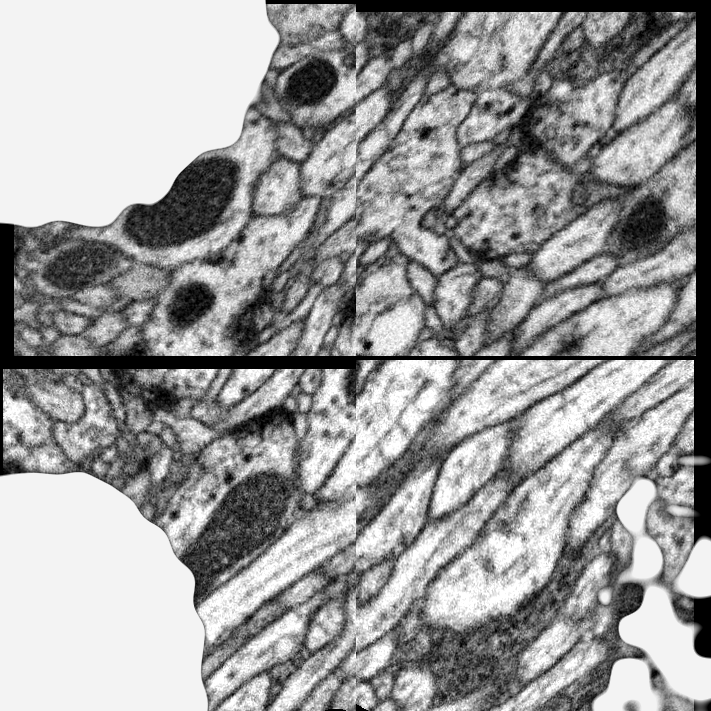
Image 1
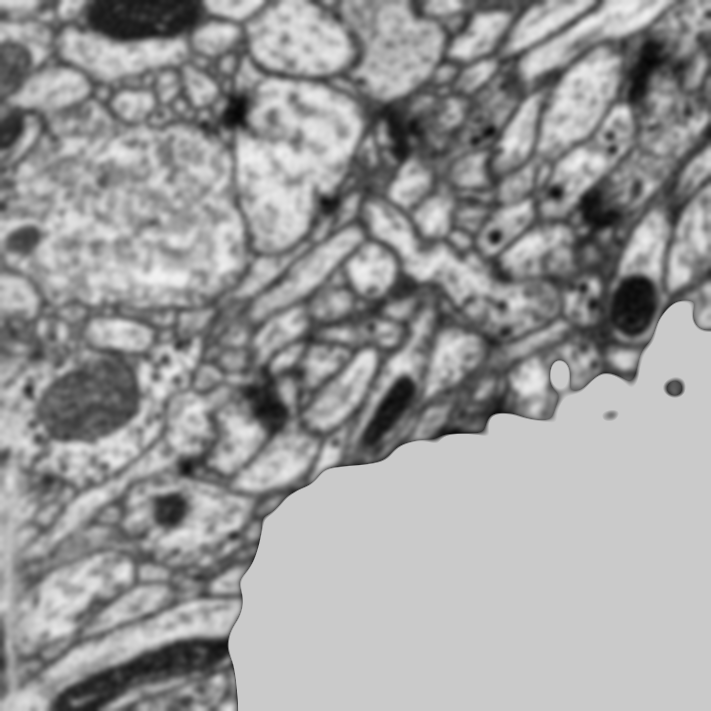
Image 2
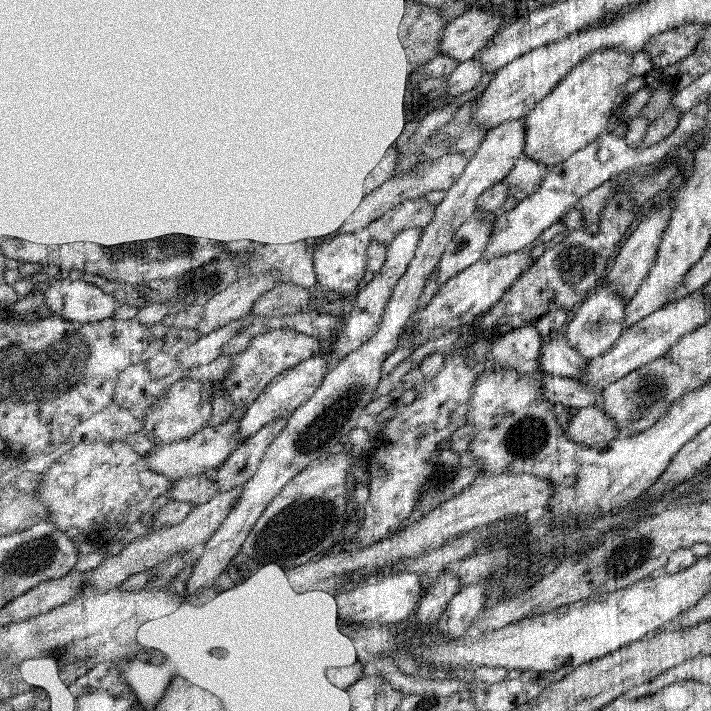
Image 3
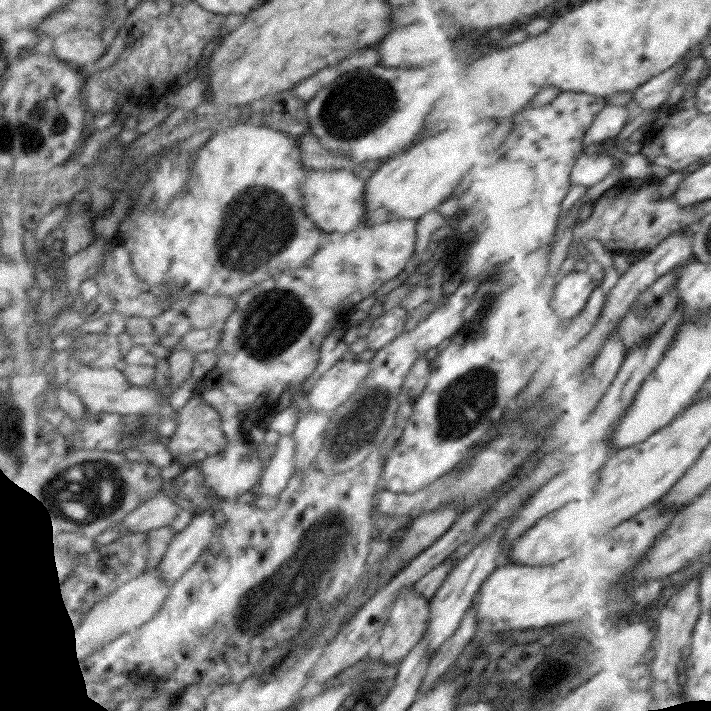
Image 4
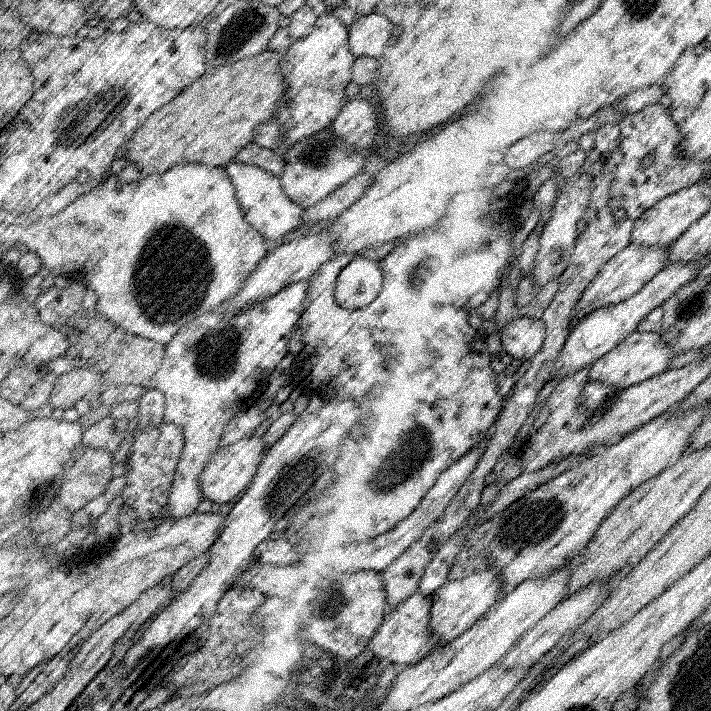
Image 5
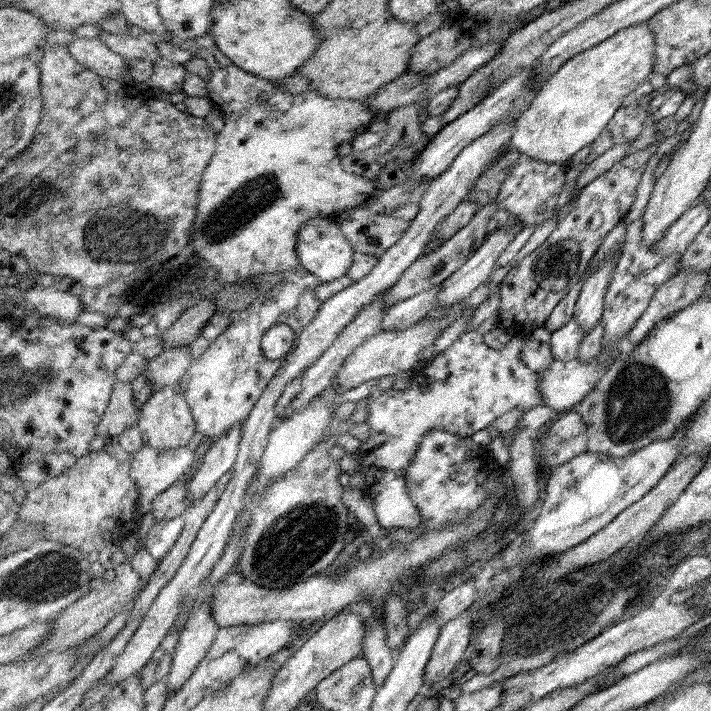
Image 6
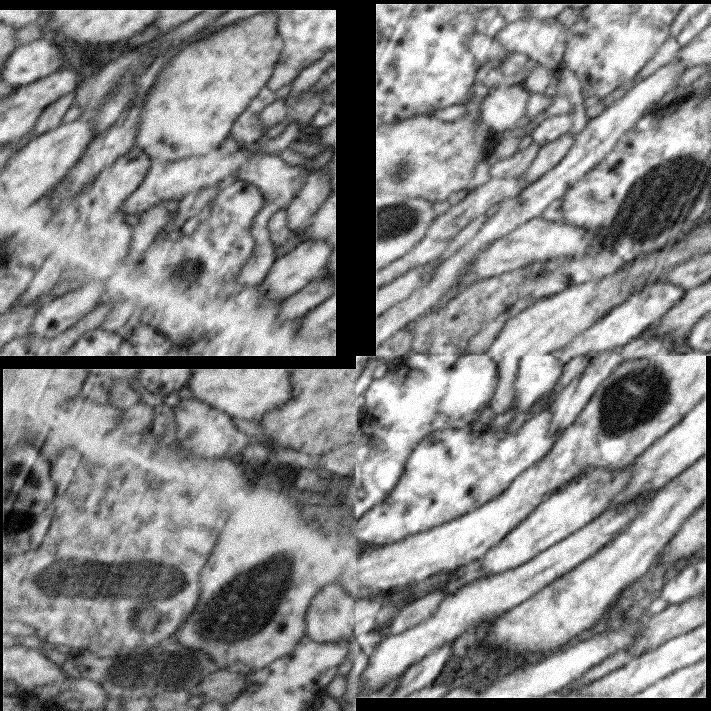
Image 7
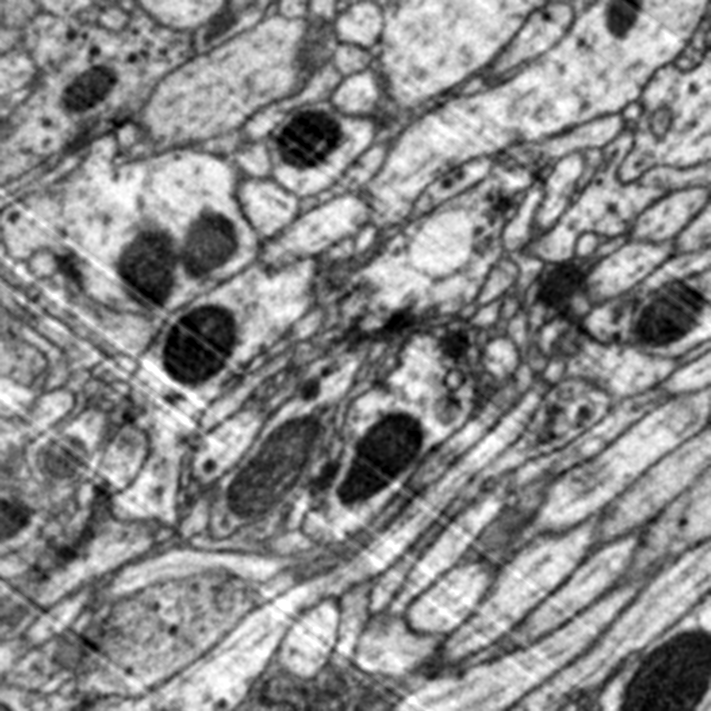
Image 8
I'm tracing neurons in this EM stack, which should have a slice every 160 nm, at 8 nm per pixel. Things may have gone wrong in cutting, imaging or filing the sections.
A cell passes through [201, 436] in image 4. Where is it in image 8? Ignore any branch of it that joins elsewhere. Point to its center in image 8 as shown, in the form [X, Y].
[124, 458]

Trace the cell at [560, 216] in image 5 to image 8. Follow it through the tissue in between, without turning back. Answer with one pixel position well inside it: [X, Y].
[560, 186]

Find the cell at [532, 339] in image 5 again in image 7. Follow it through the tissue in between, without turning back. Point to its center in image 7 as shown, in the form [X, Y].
[540, 370]

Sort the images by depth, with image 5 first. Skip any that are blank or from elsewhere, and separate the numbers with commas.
5, 8, 4, 1, 7, 6, 3, 2

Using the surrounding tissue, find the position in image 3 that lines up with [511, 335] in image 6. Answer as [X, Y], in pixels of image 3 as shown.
[515, 331]

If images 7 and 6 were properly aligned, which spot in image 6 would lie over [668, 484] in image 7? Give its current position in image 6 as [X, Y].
[672, 494]

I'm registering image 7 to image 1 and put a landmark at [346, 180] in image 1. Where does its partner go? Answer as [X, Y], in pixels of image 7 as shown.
[12, 247]

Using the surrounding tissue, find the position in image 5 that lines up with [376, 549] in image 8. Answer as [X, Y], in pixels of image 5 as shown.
[415, 540]

